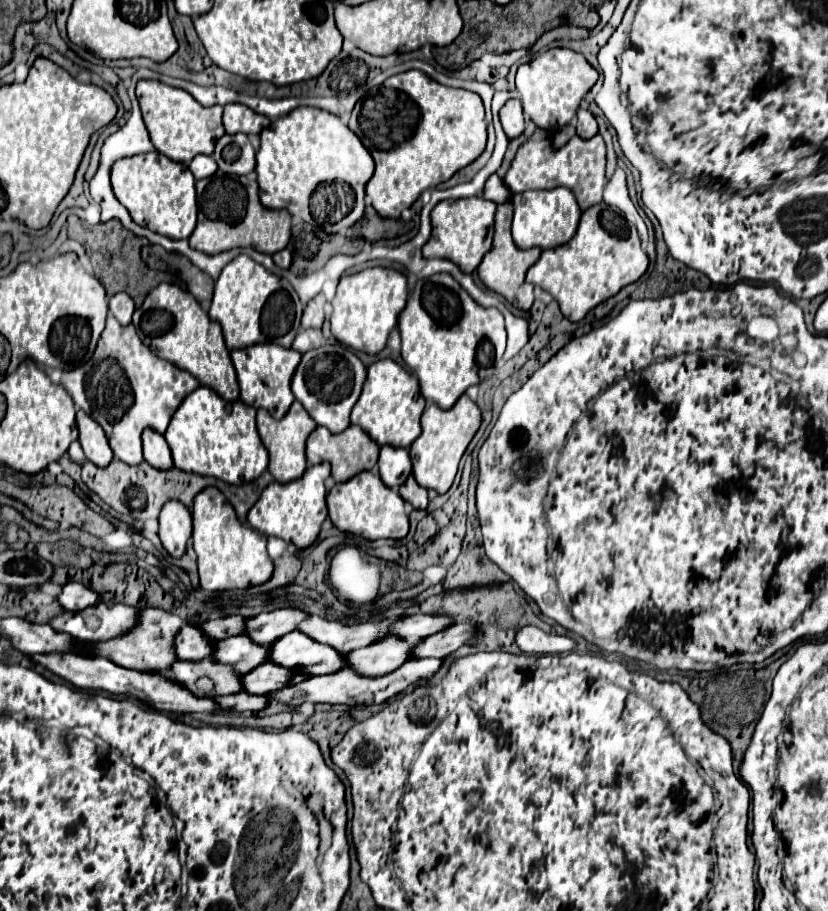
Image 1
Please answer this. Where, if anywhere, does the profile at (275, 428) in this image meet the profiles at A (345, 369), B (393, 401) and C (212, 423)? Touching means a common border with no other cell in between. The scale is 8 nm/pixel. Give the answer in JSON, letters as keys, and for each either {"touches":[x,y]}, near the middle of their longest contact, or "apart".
{"A":{"touches":[307,411]},"B":"apart","C":{"touches":[261,439]}}

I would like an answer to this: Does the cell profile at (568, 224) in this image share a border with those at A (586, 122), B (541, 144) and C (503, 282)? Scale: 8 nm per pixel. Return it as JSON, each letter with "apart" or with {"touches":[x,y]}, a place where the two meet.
{"A":"apart","B":{"touches":[552,188]},"C":{"touches":[511,231]}}

